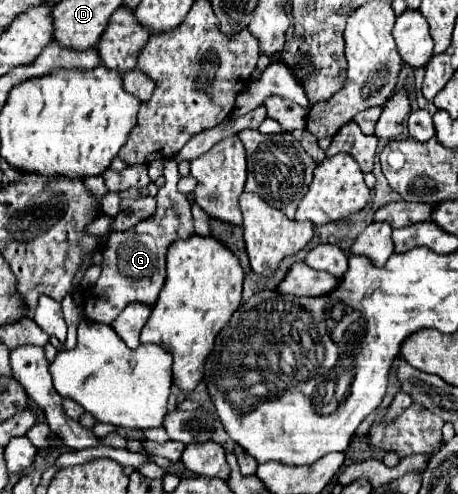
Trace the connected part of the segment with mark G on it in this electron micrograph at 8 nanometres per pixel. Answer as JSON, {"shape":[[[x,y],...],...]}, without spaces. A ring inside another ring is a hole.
{"shape":[[[174,159],[164,161],[164,177],[166,185],[158,189],[156,201],[156,213],[138,225],[134,225],[128,231],[110,231],[104,247],[102,247],[102,275],[98,283],[88,289],[86,299],[84,299],[84,315],[90,321],[96,323],[106,323],[114,321],[118,313],[128,303],[148,303],[154,305],[158,299],[160,289],[164,287],[166,279],[166,247],[176,241],[176,239],[186,239],[194,233],[192,227],[192,213],[190,213],[190,201],[186,195],[178,193],[176,183],[180,179],[178,175],[178,165]]]}

